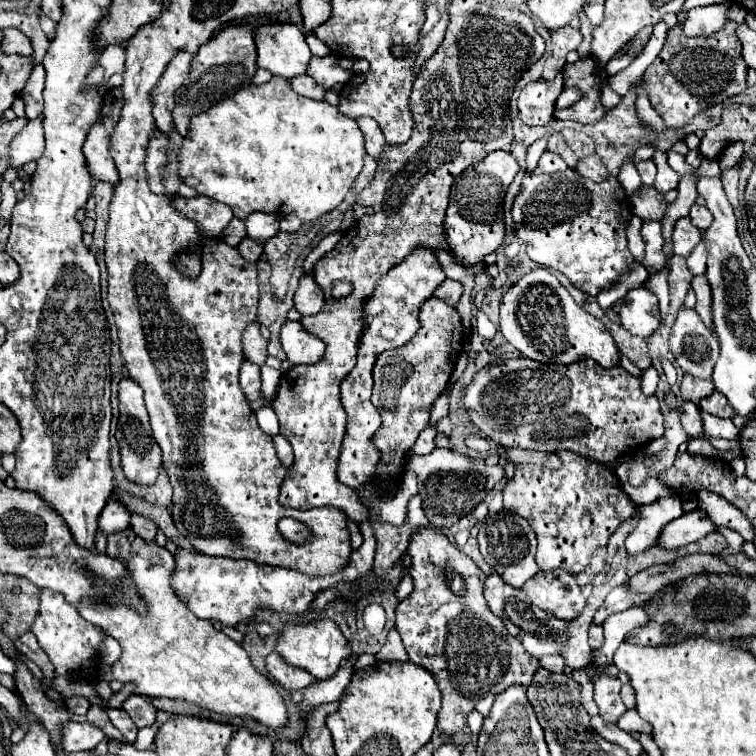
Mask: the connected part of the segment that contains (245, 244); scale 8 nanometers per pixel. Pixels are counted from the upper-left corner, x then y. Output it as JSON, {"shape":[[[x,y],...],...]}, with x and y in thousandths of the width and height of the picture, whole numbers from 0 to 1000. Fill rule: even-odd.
{"shape":[[[324,312],[324,315],[319,317],[319,323],[313,325],[313,331],[316,331],[319,339],[327,341],[329,347],[340,347],[343,339],[345,339],[345,333],[348,333],[348,325],[345,325],[340,317],[332,317],[329,312]]]}

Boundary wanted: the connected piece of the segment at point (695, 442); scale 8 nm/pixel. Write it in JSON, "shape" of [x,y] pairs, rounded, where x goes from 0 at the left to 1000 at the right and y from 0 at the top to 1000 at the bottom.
{"shape":[[[911,579],[909,598],[914,598],[914,601],[930,601],[930,603],[948,601],[948,595],[940,590],[940,585],[935,579]]]}

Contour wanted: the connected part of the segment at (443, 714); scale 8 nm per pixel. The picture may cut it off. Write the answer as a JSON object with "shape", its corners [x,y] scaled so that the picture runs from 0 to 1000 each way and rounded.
{"shape":[[[552,698],[549,706],[541,712],[538,733],[544,735],[544,751],[538,754],[546,765],[546,783],[538,794],[525,802],[522,810],[522,831],[530,839],[533,854],[541,865],[541,876],[560,881],[567,886],[583,913],[583,939],[578,950],[578,966],[586,971],[607,971],[618,960],[618,944],[628,939],[628,931],[649,918],[657,921],[673,907],[697,907],[705,899],[713,876],[697,862],[681,841],[665,831],[665,823],[644,804],[644,794],[639,788],[644,762],[628,749],[628,743],[612,733],[602,720],[589,714],[589,706],[575,698]]]}

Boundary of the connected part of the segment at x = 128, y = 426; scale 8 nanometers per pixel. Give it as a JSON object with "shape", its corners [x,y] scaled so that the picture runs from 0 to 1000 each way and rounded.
{"shape":[[[163,500],[157,505],[157,542],[160,542],[160,550],[157,550],[152,579],[155,579],[157,595],[160,595],[163,627],[168,635],[173,635],[179,640],[202,643],[210,630],[210,622],[213,622],[213,593],[210,593],[210,587],[205,587],[205,582],[200,577],[197,550],[194,550],[192,532],[189,532],[189,516],[173,500]]]}

